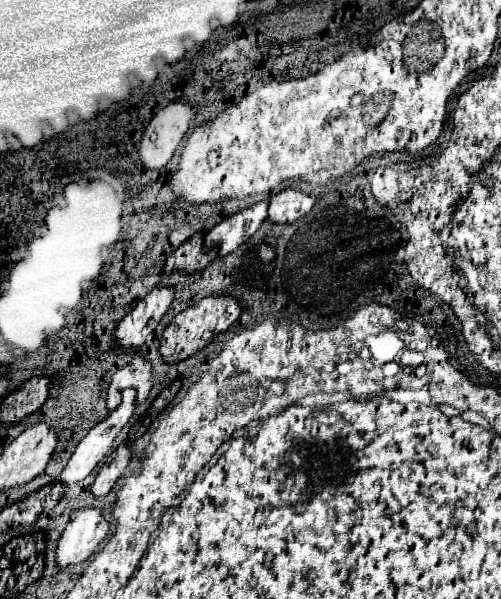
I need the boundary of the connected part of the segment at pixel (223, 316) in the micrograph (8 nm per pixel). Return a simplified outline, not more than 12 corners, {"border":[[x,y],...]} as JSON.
{"border":[[209,295],[163,333],[163,359],[177,363],[205,347],[203,333],[227,331],[243,307]]}

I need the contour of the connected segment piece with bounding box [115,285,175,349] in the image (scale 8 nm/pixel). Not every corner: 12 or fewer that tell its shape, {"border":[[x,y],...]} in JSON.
{"border":[[151,289],[117,325],[121,347],[139,349],[175,299]]}

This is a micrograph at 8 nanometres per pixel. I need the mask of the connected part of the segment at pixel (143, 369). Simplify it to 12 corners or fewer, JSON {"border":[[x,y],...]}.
{"border":[[145,359],[129,361],[111,377],[109,411],[121,391],[135,387],[143,403],[153,387],[153,367]]}

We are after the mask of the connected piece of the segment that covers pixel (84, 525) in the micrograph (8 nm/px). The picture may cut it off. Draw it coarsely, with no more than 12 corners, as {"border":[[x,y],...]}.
{"border":[[81,509],[59,539],[59,567],[85,561],[107,537],[101,509]]}

